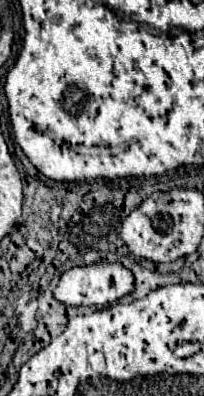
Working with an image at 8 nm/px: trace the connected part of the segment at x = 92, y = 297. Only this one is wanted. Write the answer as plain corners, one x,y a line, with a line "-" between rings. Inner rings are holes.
99,261
89,267
73,267
67,273
63,273
55,293
55,299
59,299
65,305
79,307
79,305
103,305
121,299
133,291
133,273
125,269
121,263
109,263
109,261

